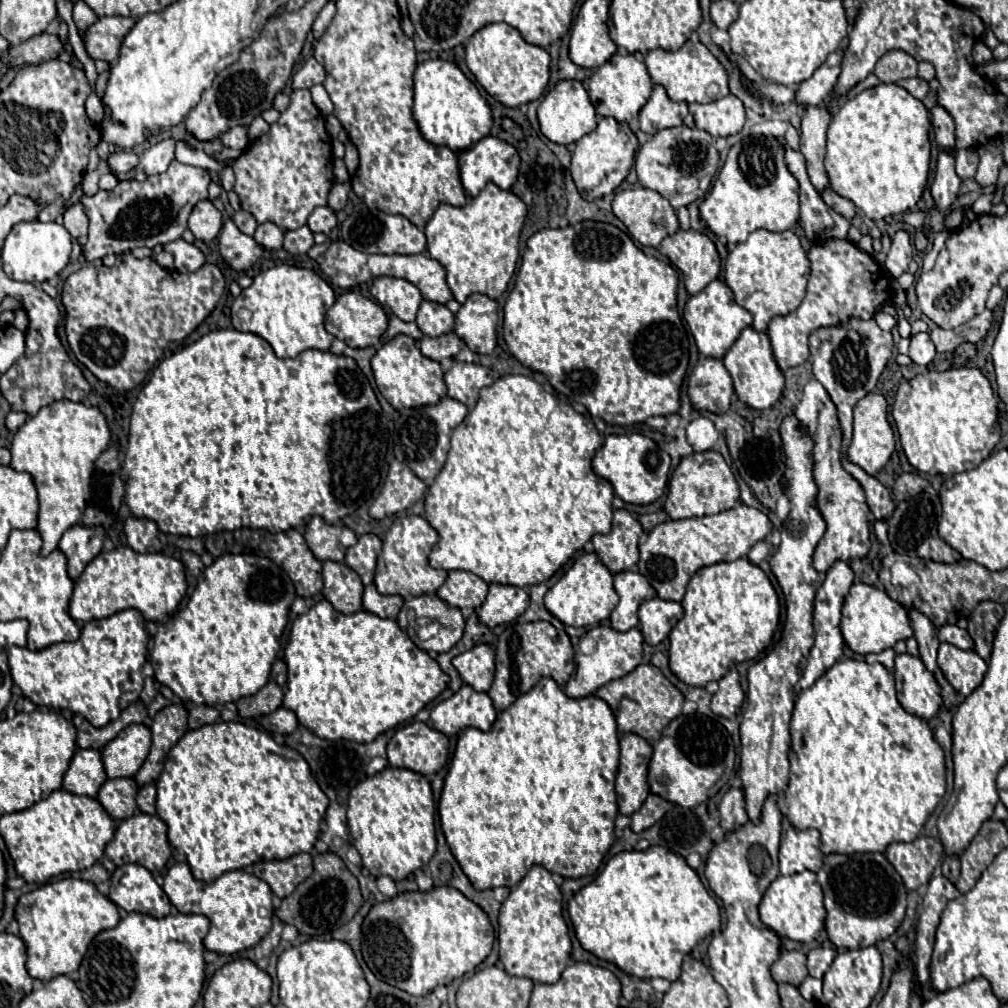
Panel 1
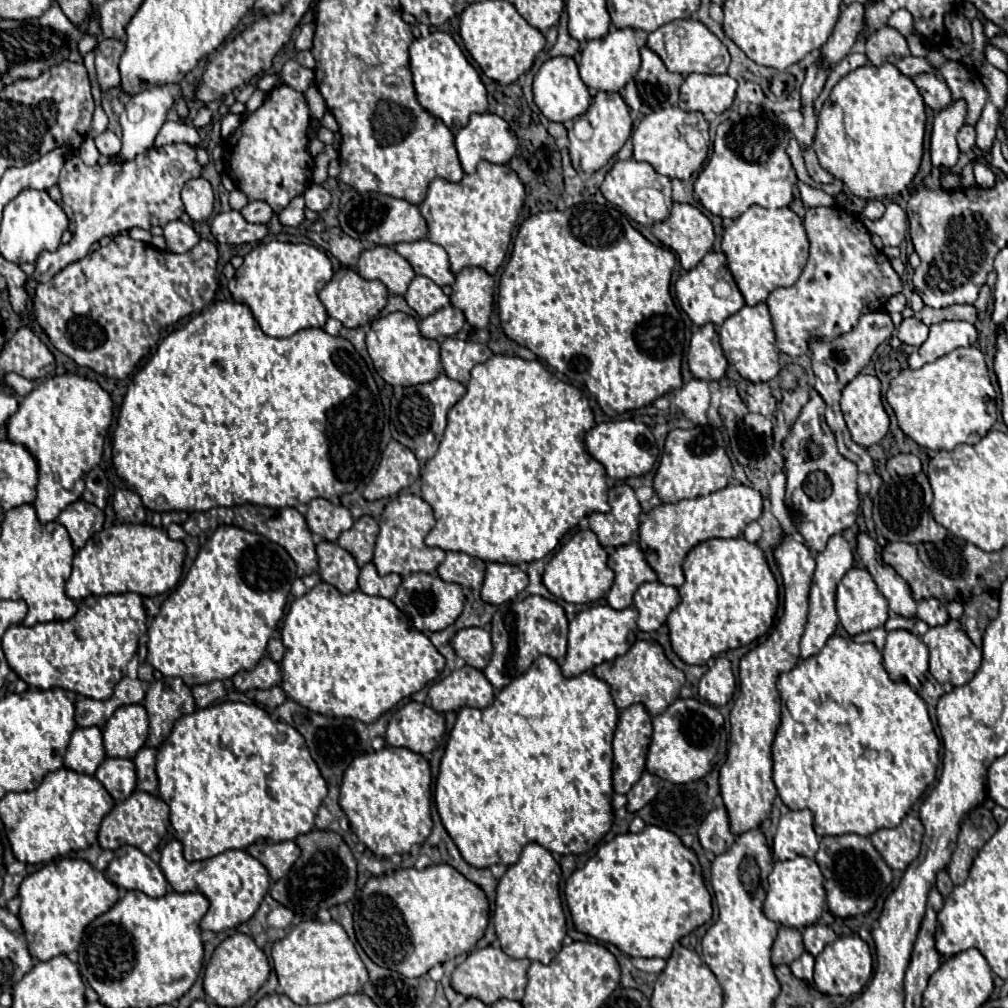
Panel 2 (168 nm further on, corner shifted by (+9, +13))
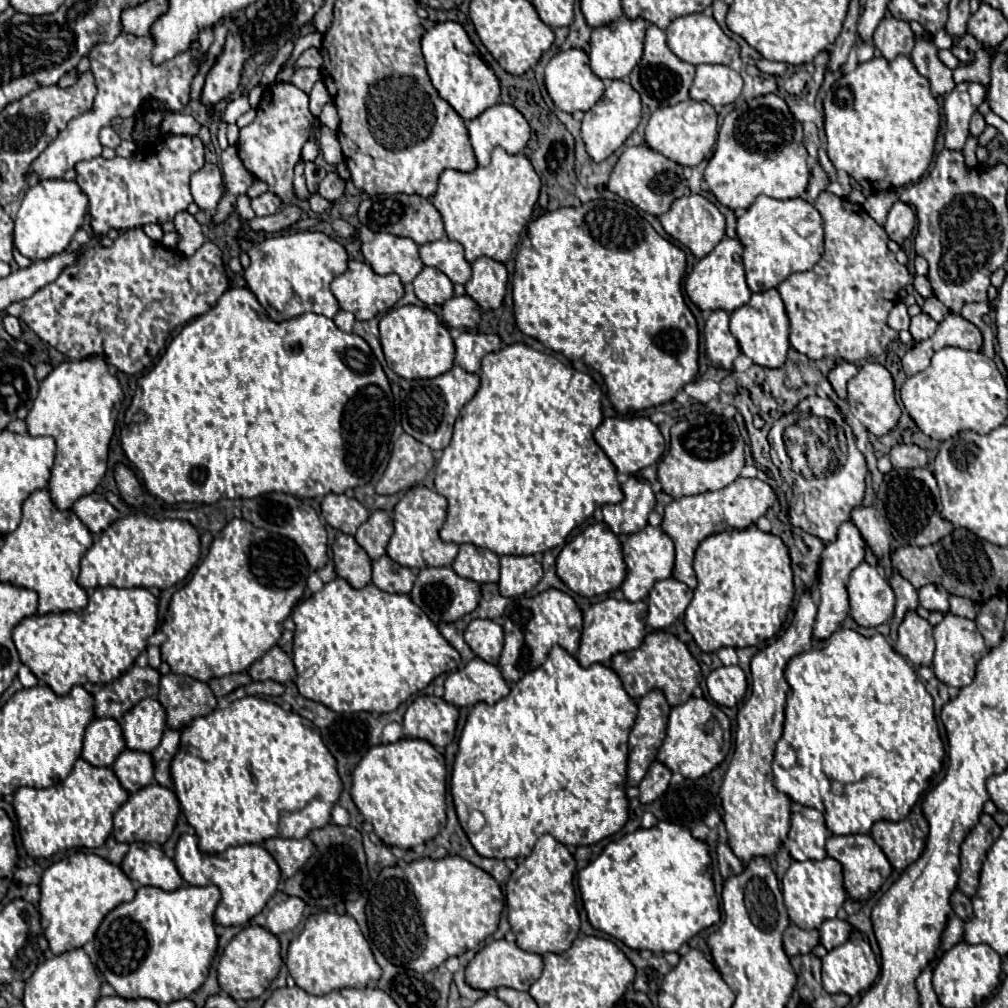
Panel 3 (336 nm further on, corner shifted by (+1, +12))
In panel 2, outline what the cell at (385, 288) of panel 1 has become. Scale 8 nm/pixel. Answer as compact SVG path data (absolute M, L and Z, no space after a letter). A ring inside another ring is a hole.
M384 245L364 249L360 253L356 269L364 279L380 279L394 295L404 295L408 283L416 275L412 265L400 253Z

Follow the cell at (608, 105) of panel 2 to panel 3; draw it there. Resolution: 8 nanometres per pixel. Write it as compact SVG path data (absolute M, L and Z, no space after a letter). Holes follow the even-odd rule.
M624 80L606 82L604 96L582 118L580 134L590 158L594 162L604 162L608 156L612 156L626 142L626 138L636 130L640 118L642 118L642 104L638 92Z

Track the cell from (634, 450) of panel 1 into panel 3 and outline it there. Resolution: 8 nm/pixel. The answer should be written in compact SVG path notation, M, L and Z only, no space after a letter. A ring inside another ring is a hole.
M644 416L606 418L600 428L596 428L594 440L622 474L636 474L638 470L656 464L666 450L664 436L660 434L658 426Z

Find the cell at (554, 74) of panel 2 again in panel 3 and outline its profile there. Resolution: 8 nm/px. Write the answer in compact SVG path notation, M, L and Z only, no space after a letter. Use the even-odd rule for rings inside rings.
M562 50L558 52L546 66L546 76L544 76L546 90L556 104L558 110L574 114L574 112L588 112L604 94L604 82L592 74L590 64L588 64L588 54L584 50Z

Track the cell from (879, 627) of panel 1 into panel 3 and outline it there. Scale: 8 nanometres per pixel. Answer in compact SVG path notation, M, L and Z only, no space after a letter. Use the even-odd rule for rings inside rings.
M868 562L852 570L848 596L850 616L858 626L876 628L894 616L894 592L888 580Z

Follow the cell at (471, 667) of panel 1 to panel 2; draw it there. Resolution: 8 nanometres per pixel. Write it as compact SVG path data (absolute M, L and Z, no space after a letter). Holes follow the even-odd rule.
M466 627L456 633L452 639L452 647L458 657L466 661L466 665L484 669L492 657L492 641L490 633L482 627Z

